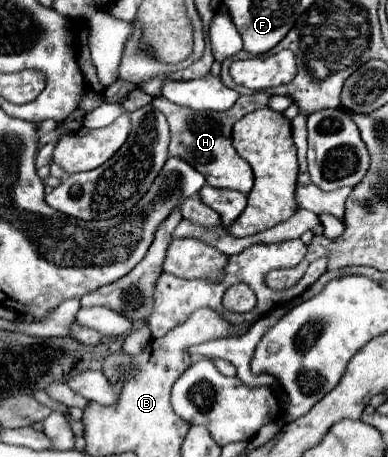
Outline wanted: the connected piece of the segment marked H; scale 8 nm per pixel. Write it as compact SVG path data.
M265 92L242 95L234 103L232 109L222 111L222 113L216 113L216 111L194 111L194 109L188 109L188 107L174 105L166 97L156 97L152 101L152 105L158 111L162 111L166 115L166 119L168 119L168 125L170 125L168 155L170 157L180 157L186 163L190 163L196 171L200 171L206 177L206 181L212 187L234 189L234 191L240 191L240 193L248 195L252 185L254 185L254 173L252 173L252 167L236 153L236 149L232 145L232 135L230 135L232 133L232 125L242 115L267 105L268 107L274 107L276 111L286 111L292 105L292 97L288 97L288 95L274 95L274 97L271 97Z

